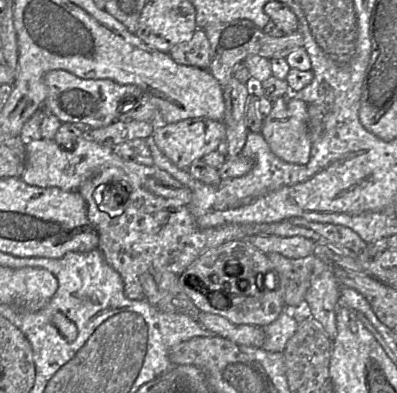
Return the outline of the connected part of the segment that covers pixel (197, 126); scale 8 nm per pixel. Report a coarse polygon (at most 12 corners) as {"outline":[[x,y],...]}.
{"outline":[[222,121],[158,126],[159,150],[178,168],[220,150]]}

